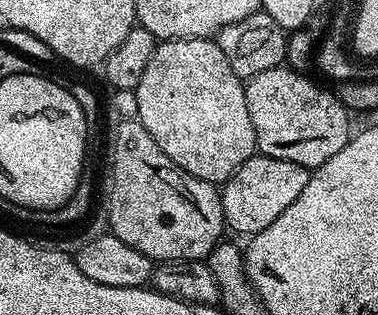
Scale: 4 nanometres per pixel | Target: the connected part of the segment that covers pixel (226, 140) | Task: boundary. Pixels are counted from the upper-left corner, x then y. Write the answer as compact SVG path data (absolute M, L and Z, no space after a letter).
M173 38L164 40L157 45L154 56L150 56L150 64L146 64L146 72L142 74L142 80L136 85L136 99L138 100L136 118L144 125L146 132L150 132L150 136L154 136L154 144L158 144L158 148L162 148L162 152L166 152L166 156L170 156L170 160L174 160L174 164L178 164L178 168L190 172L190 176L194 176L203 182L223 184L227 182L228 177L239 166L246 164L246 160L250 160L257 153L256 133L254 132L254 124L250 120L250 112L246 108L244 88L245 83L234 72L234 68L230 68L230 60L224 55L219 44L212 38Z

